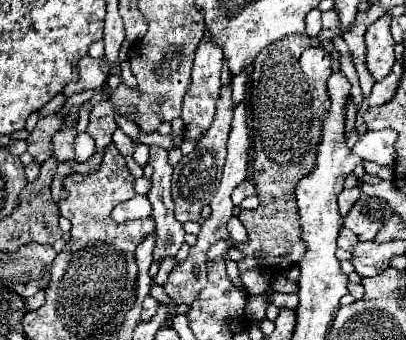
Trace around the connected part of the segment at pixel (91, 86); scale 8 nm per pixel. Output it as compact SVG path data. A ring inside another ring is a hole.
M89 56L81 58L79 60L79 80L75 84L67 84L65 88L65 96L73 96L73 94L79 94L79 92L85 92L85 90L97 90L105 84L105 74L99 70L99 60L93 60Z

